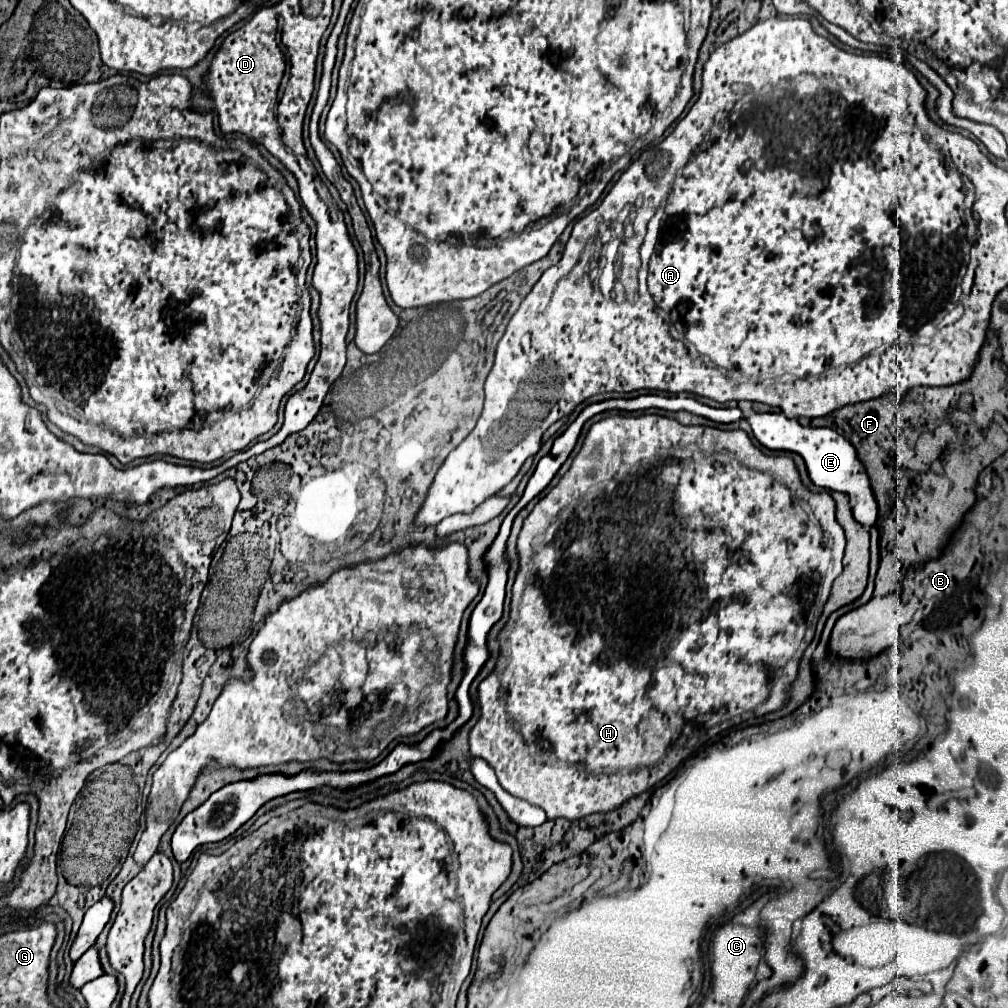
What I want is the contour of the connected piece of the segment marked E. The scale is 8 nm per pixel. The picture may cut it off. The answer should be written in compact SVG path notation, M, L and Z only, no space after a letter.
M764 412L764 414L754 414L754 436L762 446L766 446L770 450L798 452L804 458L808 474L816 486L848 494L854 518L866 530L870 531L871 527L876 524L878 508L870 482L868 482L866 468L858 460L854 446L844 436L840 436L836 430L800 426L798 420L788 418L782 412Z

